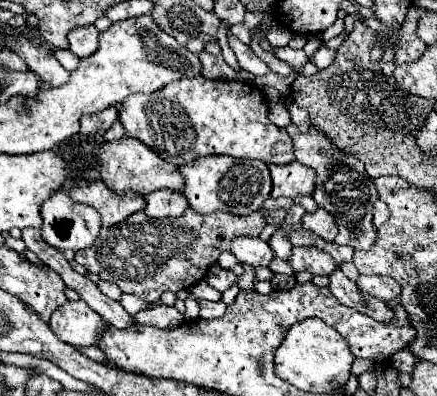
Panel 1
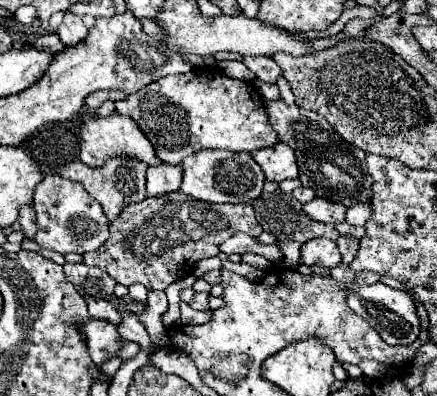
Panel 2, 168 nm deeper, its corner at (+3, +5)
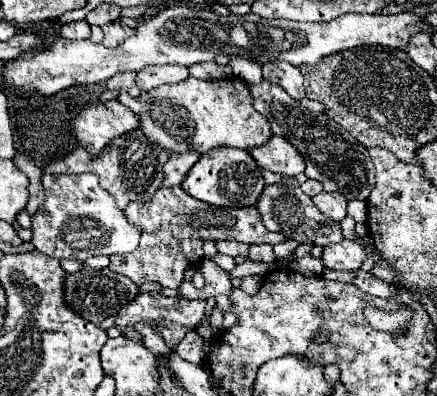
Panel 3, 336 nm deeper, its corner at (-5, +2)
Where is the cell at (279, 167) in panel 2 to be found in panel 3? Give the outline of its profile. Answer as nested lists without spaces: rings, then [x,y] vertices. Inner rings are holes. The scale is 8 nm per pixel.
[[[272,136],[268,144],[262,144],[260,148],[252,148],[248,152],[260,168],[266,168],[270,172],[288,174],[288,176],[296,176],[304,172],[304,158],[282,136]]]

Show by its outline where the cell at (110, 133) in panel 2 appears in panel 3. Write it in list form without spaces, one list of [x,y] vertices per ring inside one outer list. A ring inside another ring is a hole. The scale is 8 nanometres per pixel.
[[[118,100],[86,104],[72,120],[72,134],[92,156],[116,136],[134,128],[138,128],[138,118]]]

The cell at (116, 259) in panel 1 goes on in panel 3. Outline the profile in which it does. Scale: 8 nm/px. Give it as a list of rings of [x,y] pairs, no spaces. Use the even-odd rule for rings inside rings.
[[[180,186],[160,188],[148,202],[128,204],[126,216],[142,230],[140,246],[132,254],[110,256],[110,270],[132,278],[136,284],[160,282],[166,288],[178,288],[184,270],[204,258],[204,240],[236,240],[246,244],[280,244],[286,240],[286,236],[270,232],[262,224],[256,208],[210,206],[182,192]]]

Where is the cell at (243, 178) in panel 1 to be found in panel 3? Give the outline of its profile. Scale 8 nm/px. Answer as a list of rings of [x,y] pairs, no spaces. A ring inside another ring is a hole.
[[[214,148],[200,156],[200,160],[190,168],[188,176],[184,178],[184,184],[180,186],[184,188],[184,192],[194,196],[196,200],[202,200],[214,206],[240,208],[240,206],[254,206],[266,182],[260,174],[258,164],[246,150]]]

